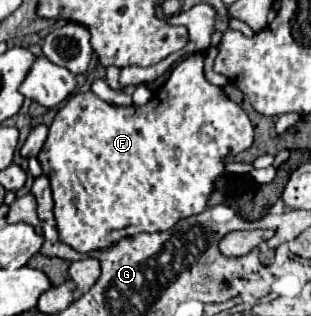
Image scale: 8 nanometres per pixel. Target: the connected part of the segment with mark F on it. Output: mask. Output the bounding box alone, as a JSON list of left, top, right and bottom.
[38,54,254,254]

